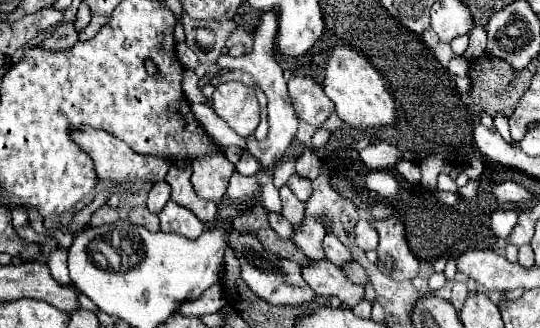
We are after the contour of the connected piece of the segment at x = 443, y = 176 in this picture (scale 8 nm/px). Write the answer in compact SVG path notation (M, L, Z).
M439 173L437 177L437 191L449 191L449 193L459 193L455 181L447 173Z

